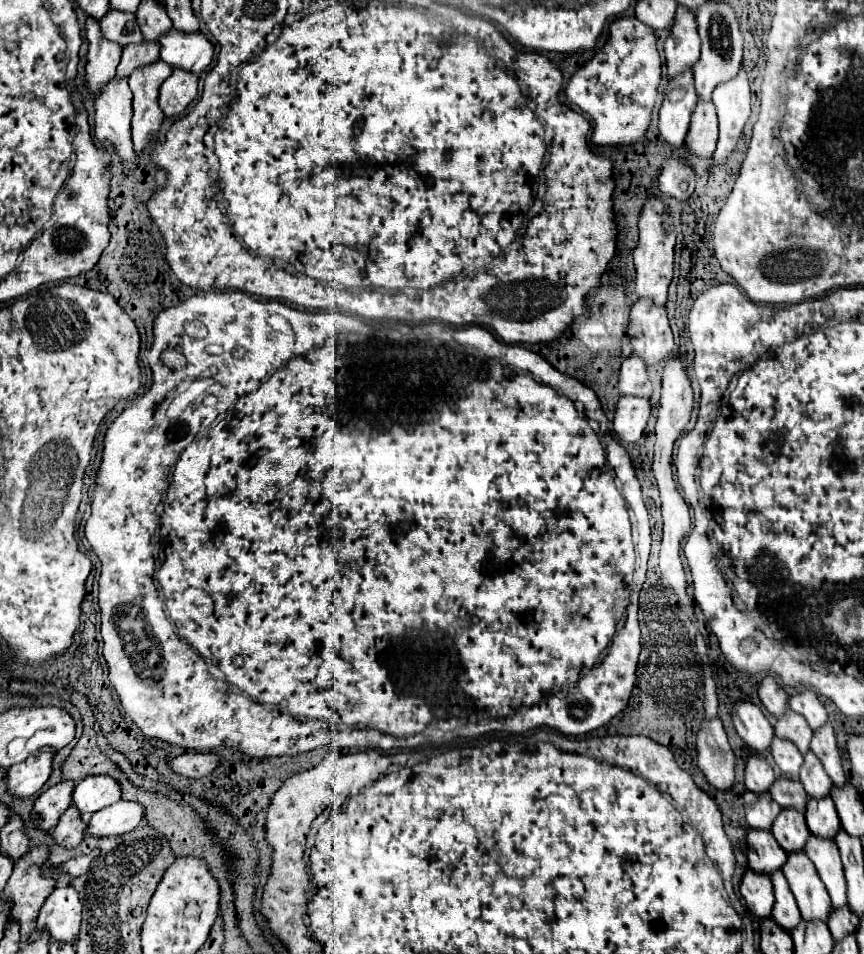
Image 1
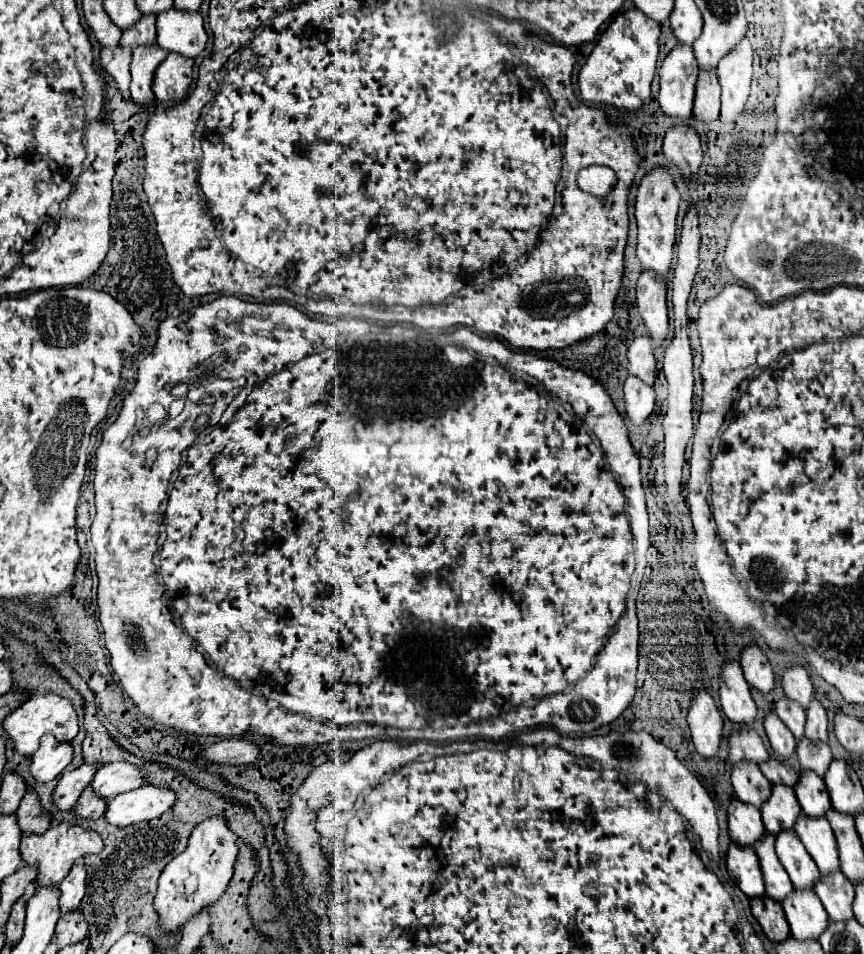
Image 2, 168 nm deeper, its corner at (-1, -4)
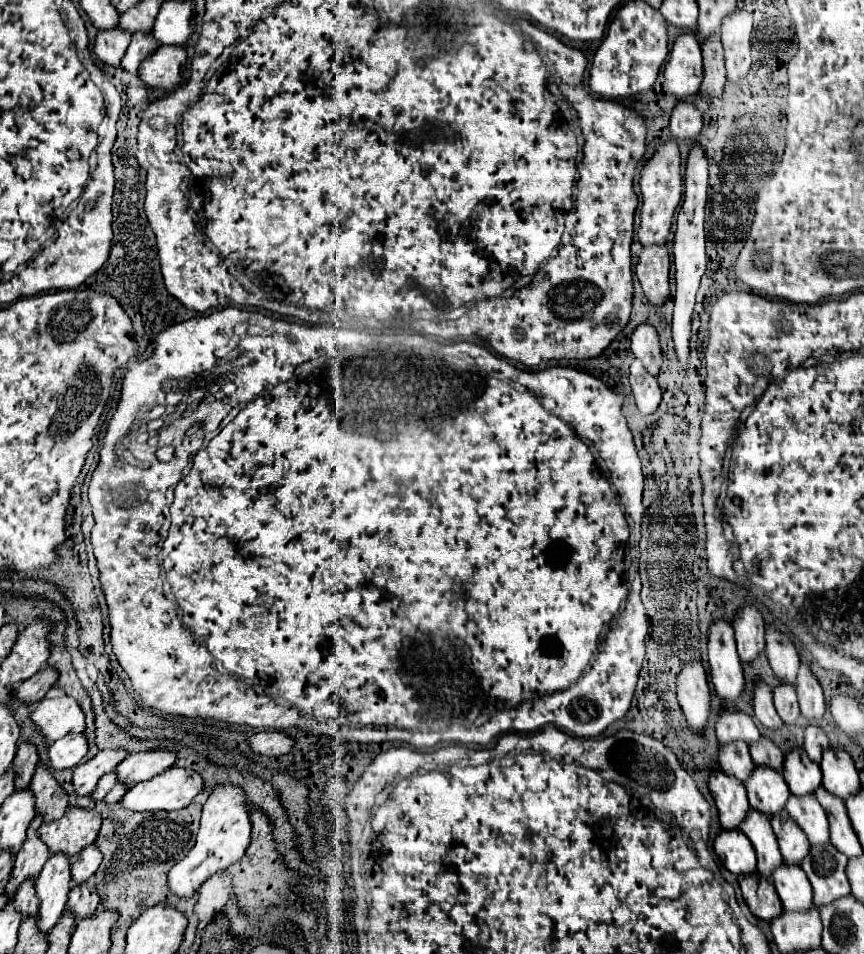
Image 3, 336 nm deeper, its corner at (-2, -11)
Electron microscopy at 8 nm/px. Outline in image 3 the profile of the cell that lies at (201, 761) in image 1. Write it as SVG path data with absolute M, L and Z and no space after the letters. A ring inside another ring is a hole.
M260 732L260 734L254 734L252 738L248 738L248 746L260 756L276 758L276 756L290 752L292 740L282 732Z

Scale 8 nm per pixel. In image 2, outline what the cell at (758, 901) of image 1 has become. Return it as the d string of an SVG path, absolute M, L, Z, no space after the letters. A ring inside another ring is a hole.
M731 843L727 851L727 869L733 881L747 897L763 897L765 885L759 869L757 853L751 847L741 847Z

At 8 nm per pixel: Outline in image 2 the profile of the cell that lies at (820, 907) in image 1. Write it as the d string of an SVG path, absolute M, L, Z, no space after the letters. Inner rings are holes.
M795 829L779 831L775 849L781 865L785 867L793 881L793 887L805 889L815 885L819 869L817 865L813 865L813 857L809 857L805 845L801 845L801 839L797 837Z

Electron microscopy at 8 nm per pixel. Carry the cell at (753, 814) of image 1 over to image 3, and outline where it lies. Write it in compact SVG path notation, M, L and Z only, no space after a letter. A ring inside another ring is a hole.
M732 742L732 744L720 746L718 762L720 762L720 770L724 774L740 780L742 784L746 784L746 780L754 772L754 762L750 760L748 744L744 744L744 742Z

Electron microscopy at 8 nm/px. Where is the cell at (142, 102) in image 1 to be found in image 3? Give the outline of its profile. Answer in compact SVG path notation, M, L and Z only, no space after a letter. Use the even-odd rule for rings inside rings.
M132 34L132 42L126 50L126 56L122 58L122 68L134 76L138 76L138 68L146 56L156 52L160 48L160 42L152 34Z

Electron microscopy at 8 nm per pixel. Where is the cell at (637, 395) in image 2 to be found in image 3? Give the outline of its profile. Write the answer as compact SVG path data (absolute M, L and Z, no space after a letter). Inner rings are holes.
M634 360L634 364L630 366L630 386L632 386L632 394L634 394L638 410L644 416L654 414L660 404L662 392L658 388L656 378L652 378L638 360Z

